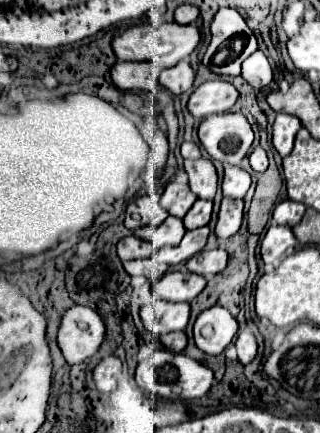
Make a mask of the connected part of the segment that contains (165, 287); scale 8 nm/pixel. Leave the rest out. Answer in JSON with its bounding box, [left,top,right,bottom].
[155,270,207,302]

